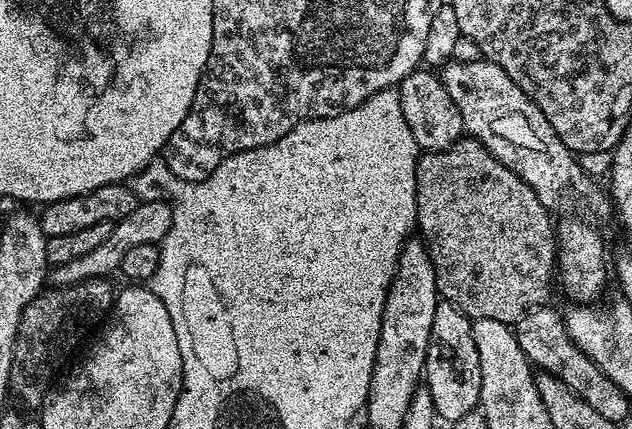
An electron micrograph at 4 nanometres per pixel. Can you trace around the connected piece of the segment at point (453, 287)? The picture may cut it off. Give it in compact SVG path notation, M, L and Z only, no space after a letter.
M460 138L453 146L449 146L440 152L424 151L420 155L419 161L415 163L417 232L427 248L429 258L433 262L437 290L446 303L460 308L465 315L471 317L472 321L481 318L493 318L493 322L505 322L514 326L524 314L532 312L534 308L542 308L548 303L547 295L551 292L551 283L554 280L556 283L557 280L557 228L553 220L551 224L551 216L552 213L549 209L541 206L537 194L533 194L531 187L520 176L513 174L513 170L509 170L509 166L502 164L479 140Z

